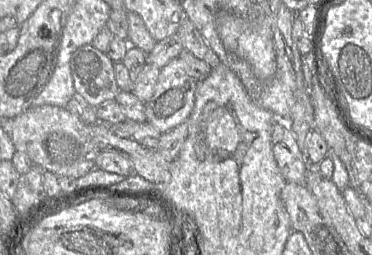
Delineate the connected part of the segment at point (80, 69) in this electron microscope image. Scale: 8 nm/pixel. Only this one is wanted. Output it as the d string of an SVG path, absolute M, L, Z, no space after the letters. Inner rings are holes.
M92 44L81 46L72 54L70 67L75 92L92 107L115 100L120 91L113 66L108 55Z

